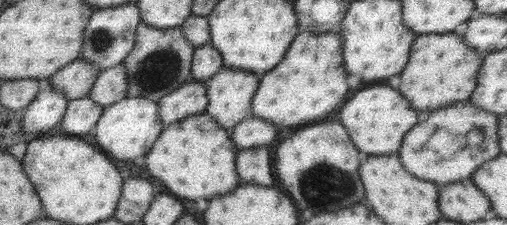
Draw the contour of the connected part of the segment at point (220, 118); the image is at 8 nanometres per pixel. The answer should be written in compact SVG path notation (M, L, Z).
M220 68L207 82L208 105L205 112L214 118L221 128L231 131L236 124L250 117L252 98L259 86L259 79L249 71Z

